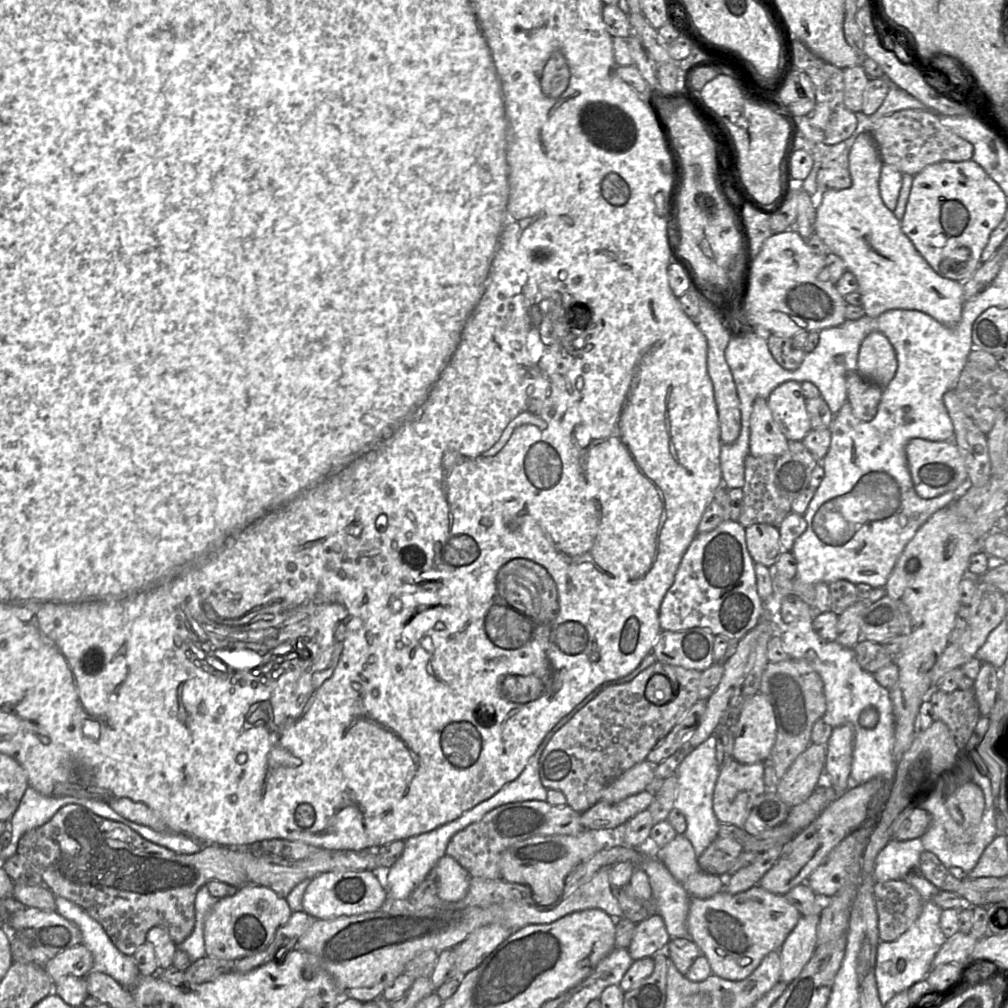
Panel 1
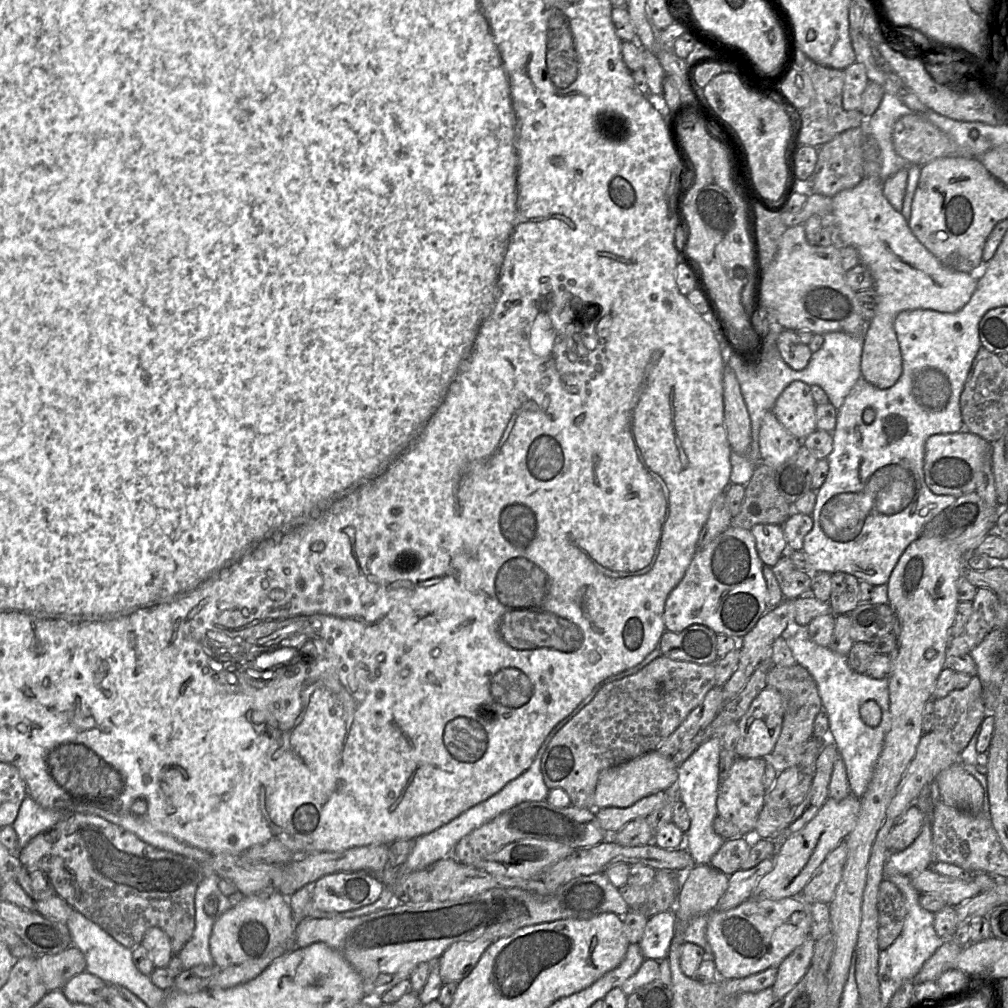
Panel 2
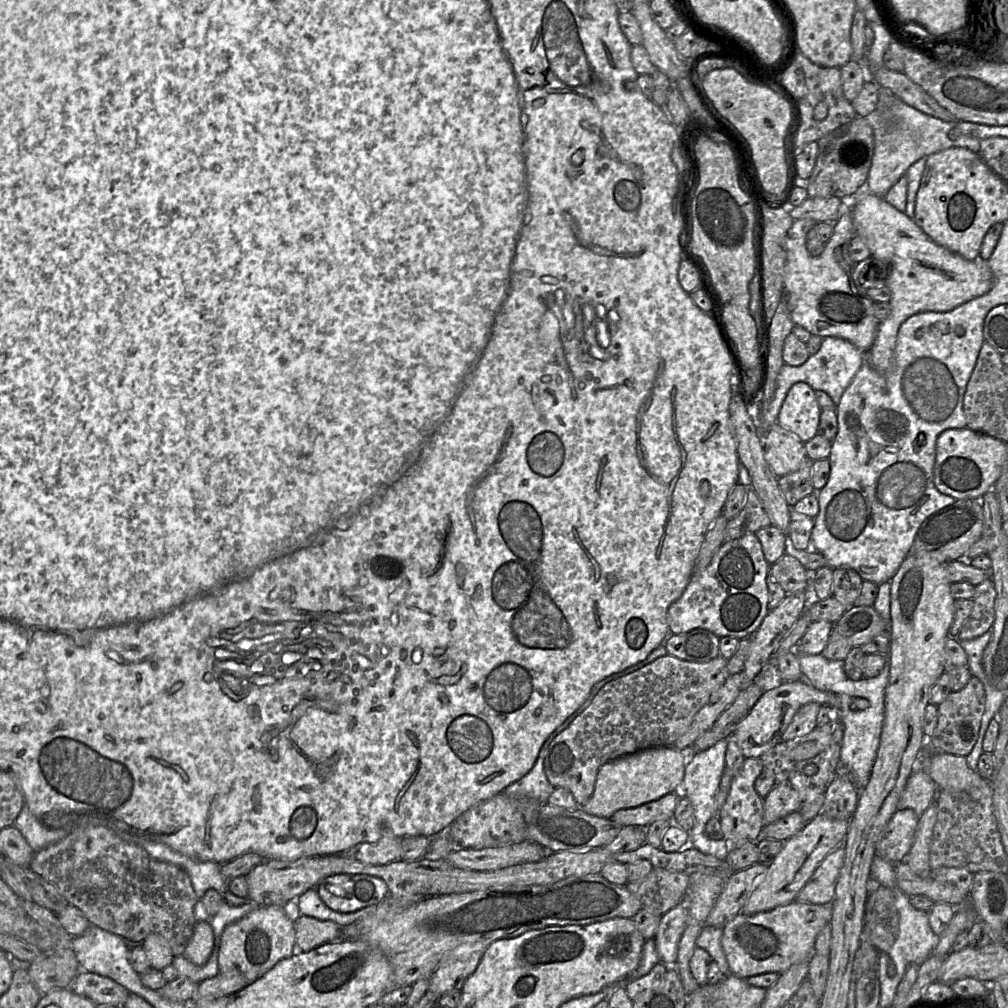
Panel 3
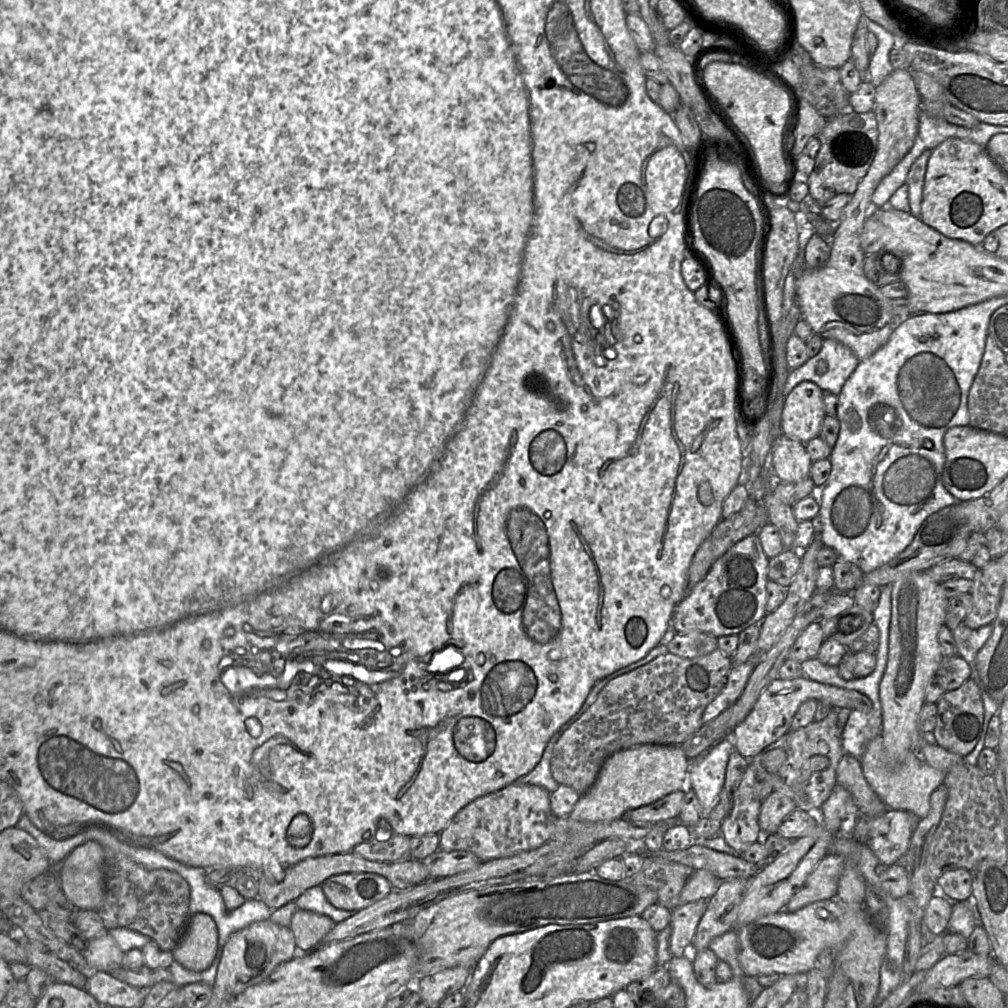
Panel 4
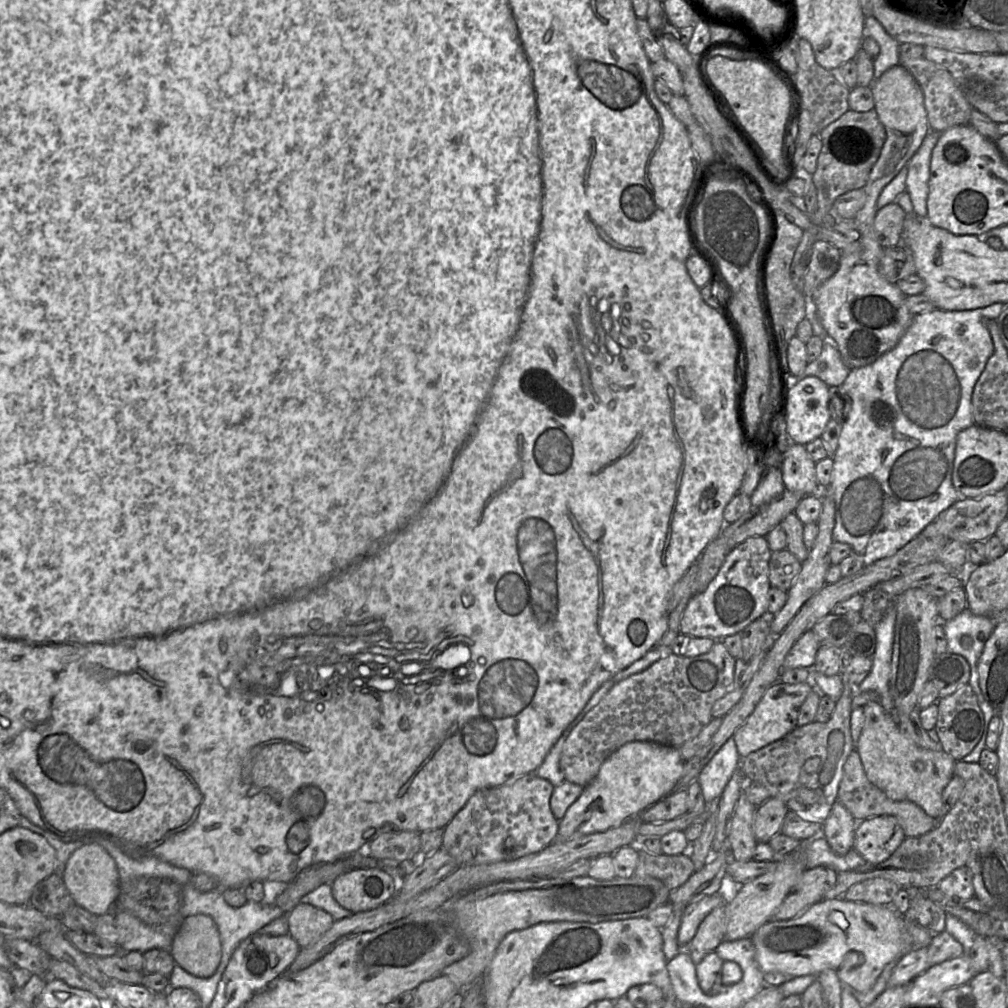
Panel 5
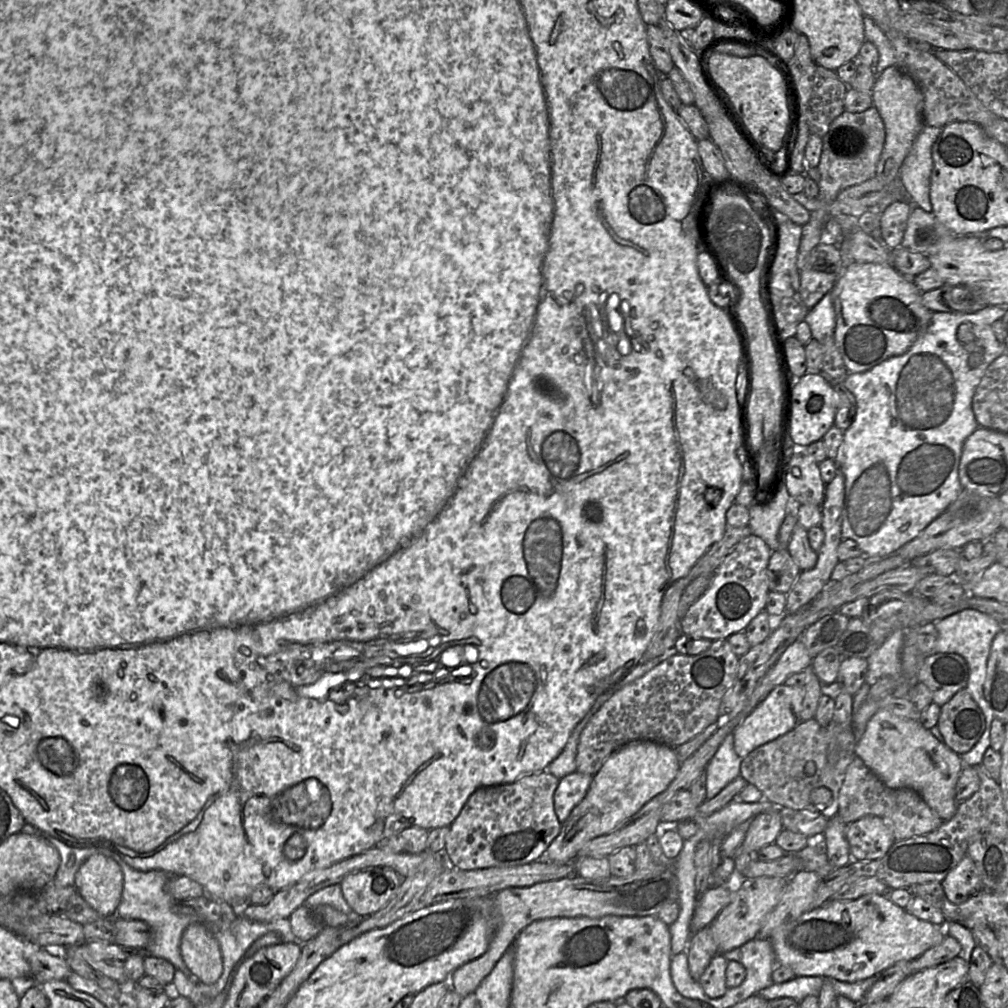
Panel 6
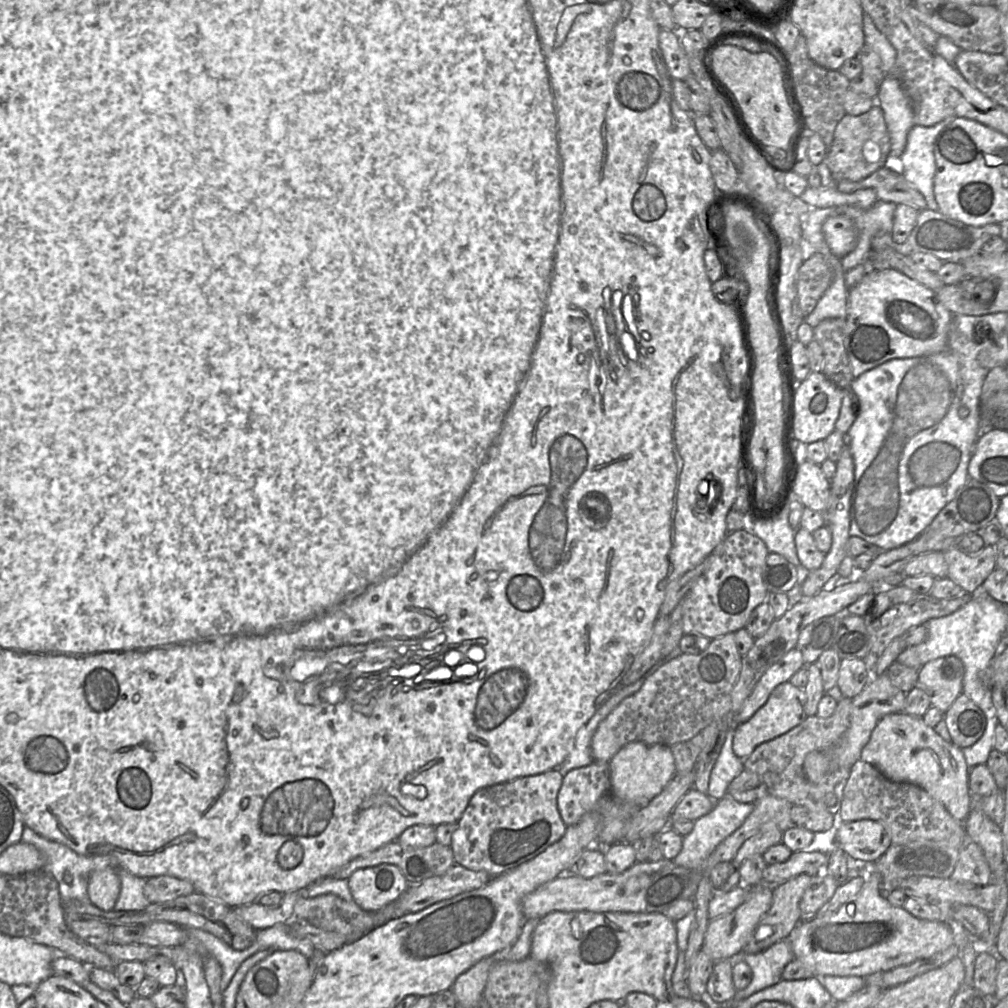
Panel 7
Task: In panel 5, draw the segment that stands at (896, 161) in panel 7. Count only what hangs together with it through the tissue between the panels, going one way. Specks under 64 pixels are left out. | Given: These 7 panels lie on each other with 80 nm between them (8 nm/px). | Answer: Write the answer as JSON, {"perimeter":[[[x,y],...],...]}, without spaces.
{"perimeter":[[[930,130],[917,152],[908,162],[906,191],[911,198],[914,215],[919,217],[927,216],[931,156],[941,133]]]}

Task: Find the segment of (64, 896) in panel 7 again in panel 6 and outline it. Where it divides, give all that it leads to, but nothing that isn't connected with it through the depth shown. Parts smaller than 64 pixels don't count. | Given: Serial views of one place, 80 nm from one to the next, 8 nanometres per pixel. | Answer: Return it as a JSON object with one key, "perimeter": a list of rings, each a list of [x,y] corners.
{"perimeter":[[[28,822],[24,823],[21,831],[46,838],[58,851],[60,862],[52,882],[59,887],[74,887],[75,875],[80,866],[91,855],[101,854],[101,852],[97,852],[98,847],[76,847],[68,845]]]}

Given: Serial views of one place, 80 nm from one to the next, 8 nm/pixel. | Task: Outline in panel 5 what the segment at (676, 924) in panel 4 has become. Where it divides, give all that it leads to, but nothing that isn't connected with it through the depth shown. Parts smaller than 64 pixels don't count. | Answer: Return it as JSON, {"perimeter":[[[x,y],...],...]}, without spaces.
{"perimeter":[[[718,892],[705,896],[700,900],[686,905],[681,916],[678,931],[678,944],[684,950],[694,938],[702,921],[718,906],[725,903],[725,899]]]}

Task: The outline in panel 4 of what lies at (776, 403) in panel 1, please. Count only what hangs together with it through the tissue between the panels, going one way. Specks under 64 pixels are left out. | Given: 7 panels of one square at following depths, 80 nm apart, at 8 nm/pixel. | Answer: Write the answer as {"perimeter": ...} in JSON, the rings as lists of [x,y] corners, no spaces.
{"perimeter":[[[803,381],[784,399],[781,430],[803,444],[819,436],[824,410],[823,391],[813,382]]]}

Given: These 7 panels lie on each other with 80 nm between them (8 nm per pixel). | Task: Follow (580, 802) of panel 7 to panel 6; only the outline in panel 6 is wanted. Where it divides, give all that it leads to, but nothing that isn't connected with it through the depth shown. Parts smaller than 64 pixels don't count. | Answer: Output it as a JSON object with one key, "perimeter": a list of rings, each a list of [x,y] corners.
{"perimeter":[[[574,771],[562,779],[554,793],[554,810],[561,823],[570,815],[573,808],[585,797],[593,775]]]}

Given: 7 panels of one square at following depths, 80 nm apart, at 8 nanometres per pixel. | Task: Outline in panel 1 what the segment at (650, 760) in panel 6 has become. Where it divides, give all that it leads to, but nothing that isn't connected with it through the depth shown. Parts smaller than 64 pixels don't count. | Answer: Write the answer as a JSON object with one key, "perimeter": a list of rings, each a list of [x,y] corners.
{"perimeter":[[[647,760],[637,763],[603,791],[601,800],[616,803],[631,795],[650,790],[655,779],[656,765]]]}

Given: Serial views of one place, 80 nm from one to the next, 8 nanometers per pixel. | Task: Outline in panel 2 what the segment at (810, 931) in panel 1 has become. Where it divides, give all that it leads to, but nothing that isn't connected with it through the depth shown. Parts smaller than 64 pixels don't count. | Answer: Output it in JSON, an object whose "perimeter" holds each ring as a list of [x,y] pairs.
{"perimeter":[[[809,936],[780,964],[776,981],[771,987],[775,1001],[786,996],[804,977],[811,966],[815,942]]]}

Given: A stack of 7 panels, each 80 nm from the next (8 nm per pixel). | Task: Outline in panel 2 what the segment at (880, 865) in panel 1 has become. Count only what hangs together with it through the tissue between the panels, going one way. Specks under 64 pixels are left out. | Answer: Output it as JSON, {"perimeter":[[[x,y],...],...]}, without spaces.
{"perimeter":[[[925,814],[925,824],[914,842],[905,850],[888,855],[884,878],[894,874],[910,876],[931,867],[932,863],[932,827],[928,825],[928,816]]]}

